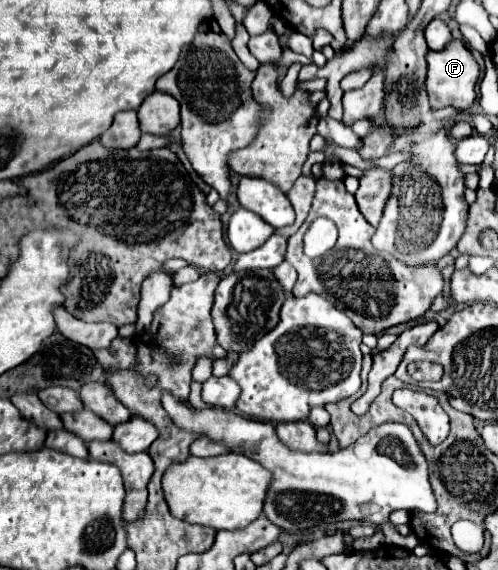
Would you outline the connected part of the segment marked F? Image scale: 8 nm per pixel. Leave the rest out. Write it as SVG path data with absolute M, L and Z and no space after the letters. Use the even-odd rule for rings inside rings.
M452 38L446 48L438 50L438 52L428 52L428 78L426 78L426 90L430 96L430 104L432 110L444 108L444 106L452 106L456 110L466 110L472 106L474 98L476 98L476 82L480 78L480 66L476 62L476 58L472 56L472 52L466 48L466 44L462 40Z

